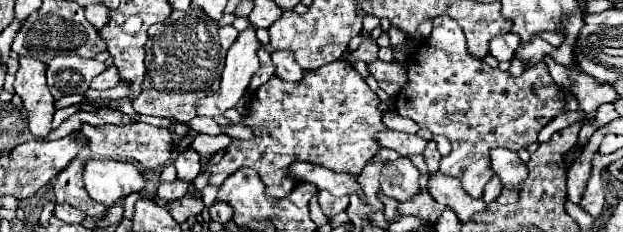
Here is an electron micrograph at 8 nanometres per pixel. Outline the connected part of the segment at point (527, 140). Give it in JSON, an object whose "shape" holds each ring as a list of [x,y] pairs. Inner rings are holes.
{"shape":[[[450,16],[434,18],[434,28],[430,38],[418,44],[406,68],[408,68],[408,84],[396,96],[396,112],[400,116],[412,118],[418,126],[428,128],[432,134],[446,136],[452,142],[452,152],[446,158],[442,158],[440,172],[446,176],[460,178],[462,188],[472,198],[480,198],[484,184],[494,176],[494,170],[490,170],[492,148],[504,146],[508,150],[520,152],[524,146],[536,142],[538,132],[566,106],[566,94],[554,82],[544,62],[526,69],[520,78],[512,78],[508,72],[490,68],[484,60],[472,58],[468,54],[464,32],[458,26],[458,22],[454,22]]]}

